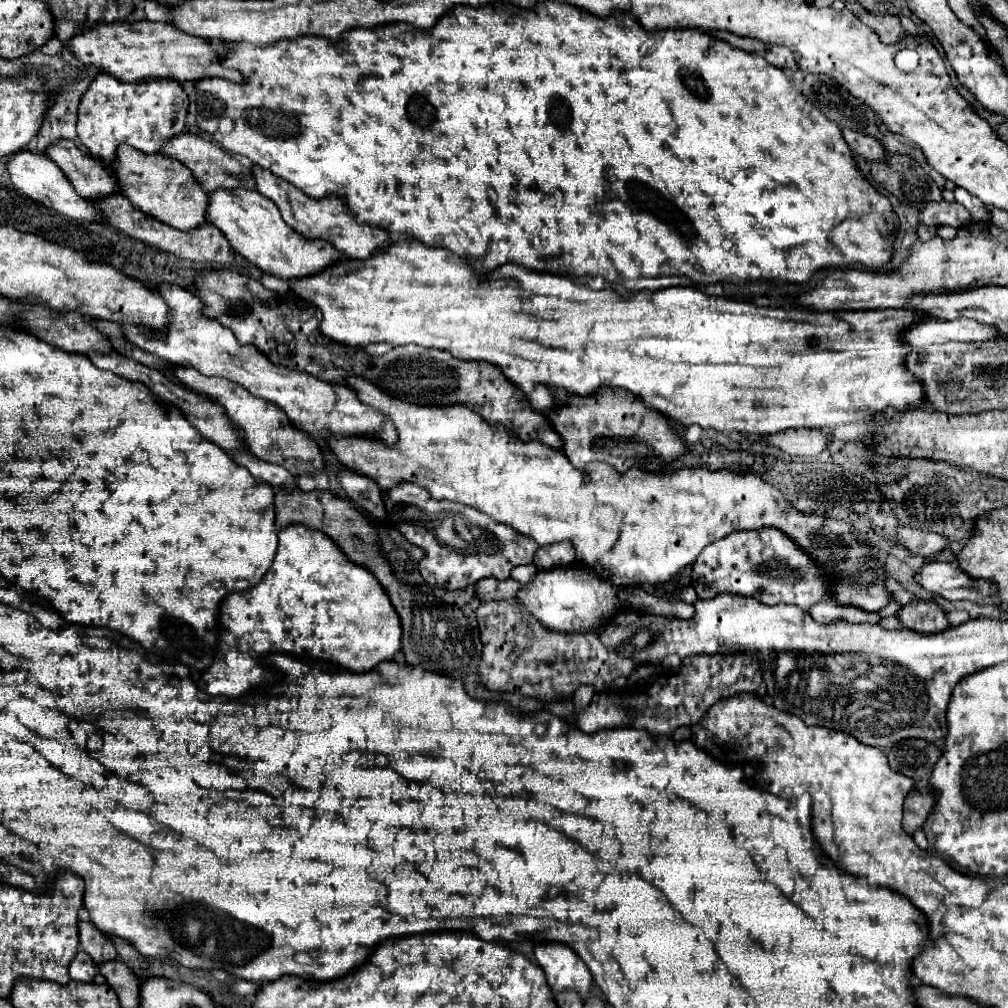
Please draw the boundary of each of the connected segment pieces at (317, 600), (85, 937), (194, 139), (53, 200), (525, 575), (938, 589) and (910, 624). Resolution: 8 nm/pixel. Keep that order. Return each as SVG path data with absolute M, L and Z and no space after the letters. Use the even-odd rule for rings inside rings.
M290 524L286 526L284 530L278 532L278 552L276 552L276 558L272 562L272 568L264 574L264 578L250 590L244 590L244 592L234 592L234 594L228 594L226 596L226 614L224 614L224 608L222 608L222 618L218 620L218 630L220 630L220 638L218 638L218 648L216 648L216 660L212 662L210 668L206 668L198 680L198 688L202 692L206 692L208 696L238 696L246 690L252 690L252 686L260 686L260 684L268 684L272 682L272 676L270 674L260 674L258 672L258 658L262 658L264 654L300 654L300 656L306 656L308 660L320 660L320 662L330 662L334 666L340 666L344 670L350 670L350 672L366 672L370 670L372 666L378 666L380 662L384 660L392 660L394 654L400 650L400 618L398 614L392 610L392 604L388 600L388 594L386 590L380 586L380 582L376 580L376 576L366 570L362 564L356 564L352 560L348 560L348 556L336 546L336 542L320 532L320 530L312 530L304 524Z
M80 922L80 948L90 954L90 958L100 964L100 962L110 962L116 958L116 950L106 950L110 944L108 936L102 934L92 922Z
M178 134L174 138L170 138L162 148L160 154L176 158L178 162L182 162L184 166L188 166L196 178L196 182L202 186L202 190L218 190L218 188L238 188L238 186L246 186L248 190L256 188L256 182L252 178L252 170L242 166L240 162L236 162L230 154L226 154L222 148L216 148L212 144L212 140L206 140L198 134Z
M28 150L16 152L8 162L6 162L6 170L10 174L12 184L24 192L26 196L42 202L48 208L54 208L56 212L70 216L70 218L80 218L80 220L98 220L98 214L94 210L94 204L88 202L86 198L80 198L72 184L66 180L66 176L62 174L62 170L46 156L46 154L34 154Z
M528 564L528 566L514 568L512 574L510 574L510 578L516 580L516 582L520 582L520 584L528 584L530 578L532 578L532 574L536 574L536 566L534 564Z
M926 562L922 570L914 574L914 580L928 592L946 600L970 600L982 602L994 598L996 586L988 580L972 580L968 574L946 562Z
M912 600L910 604L900 608L898 618L904 628L916 630L916 632L940 632L940 630L948 628L946 614L934 602ZM928 610L930 610L930 616L928 616Z

